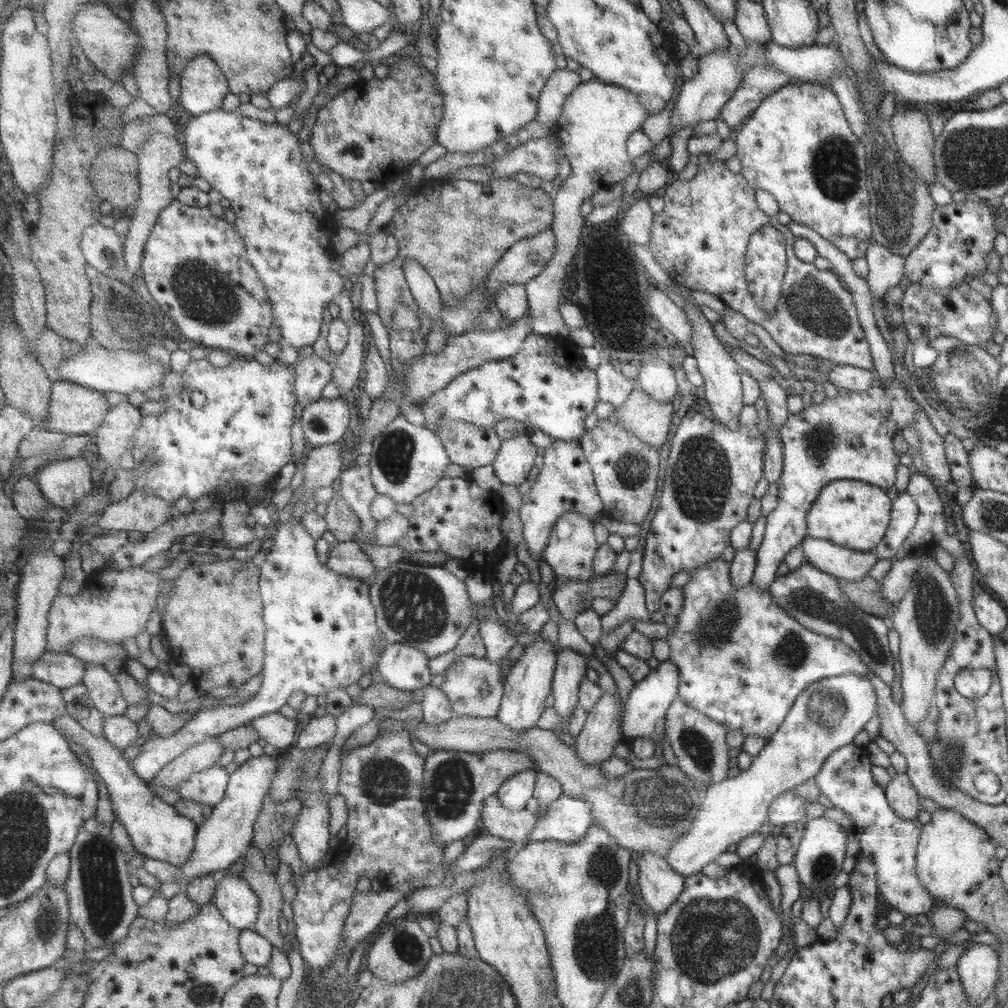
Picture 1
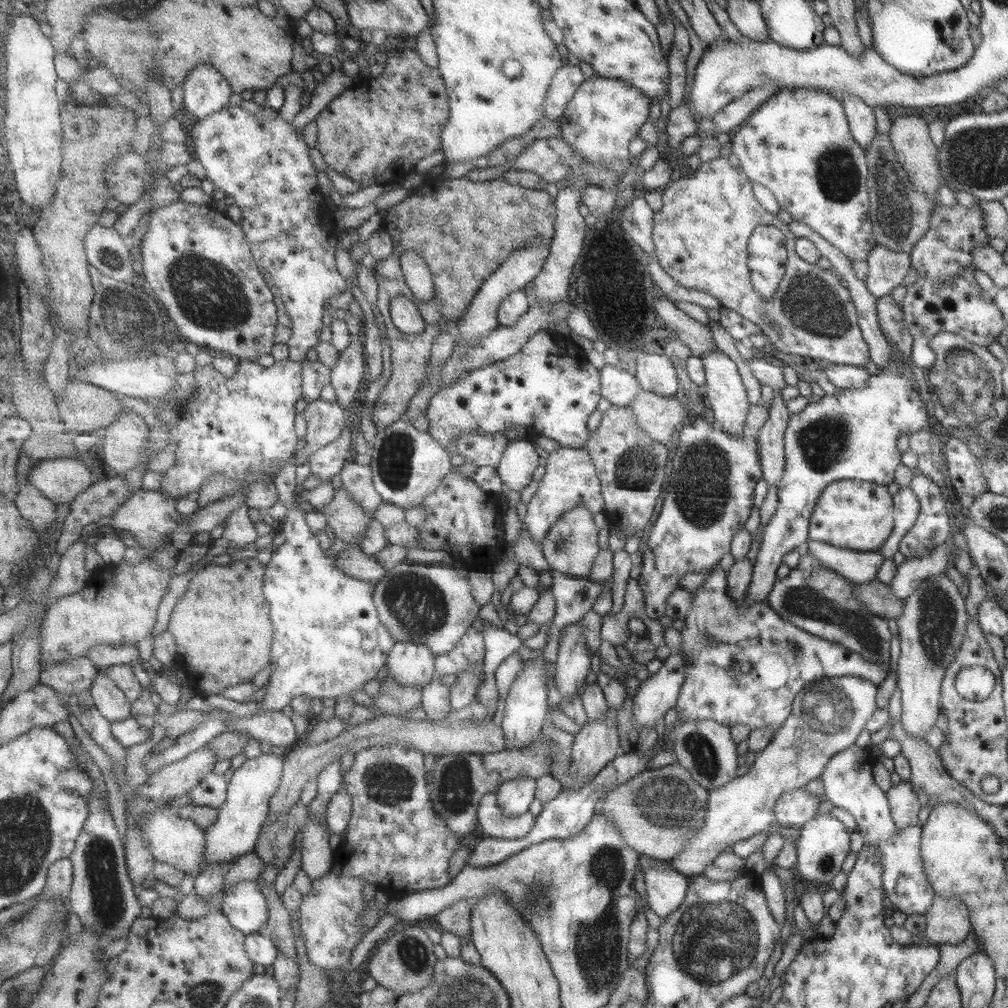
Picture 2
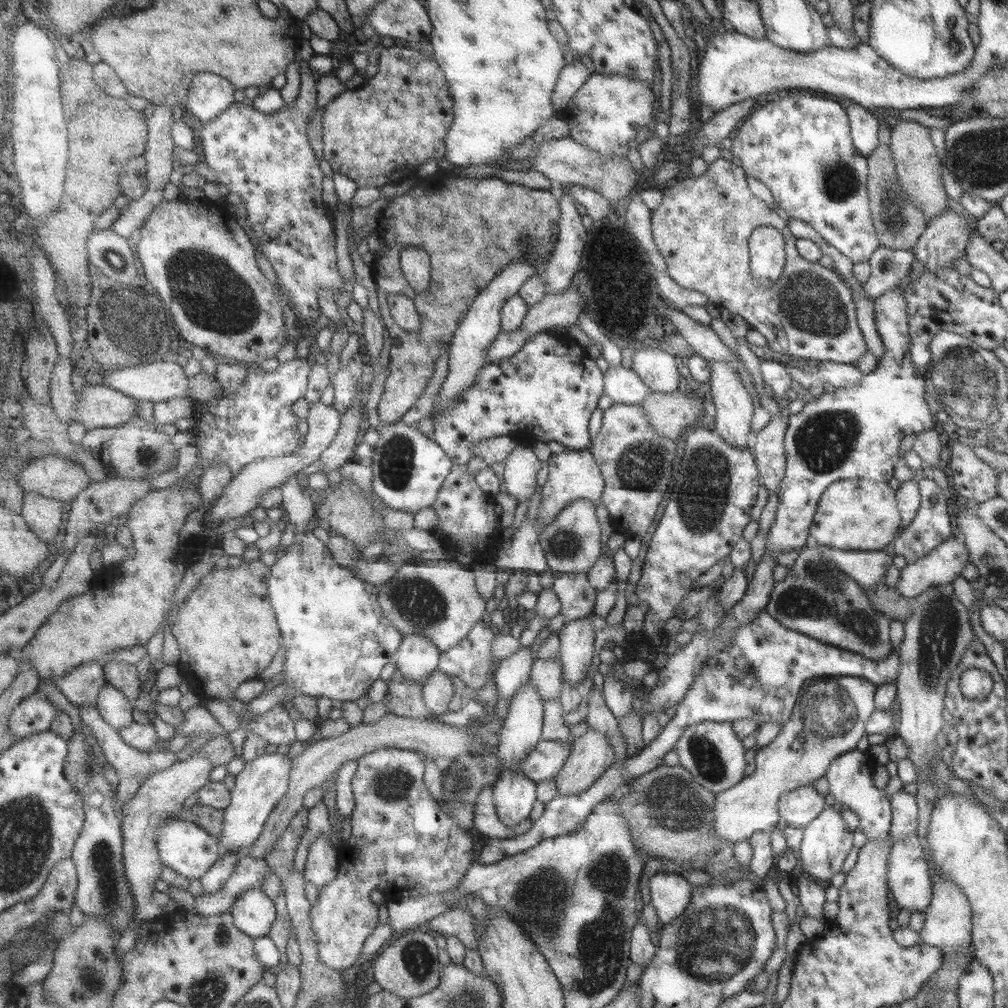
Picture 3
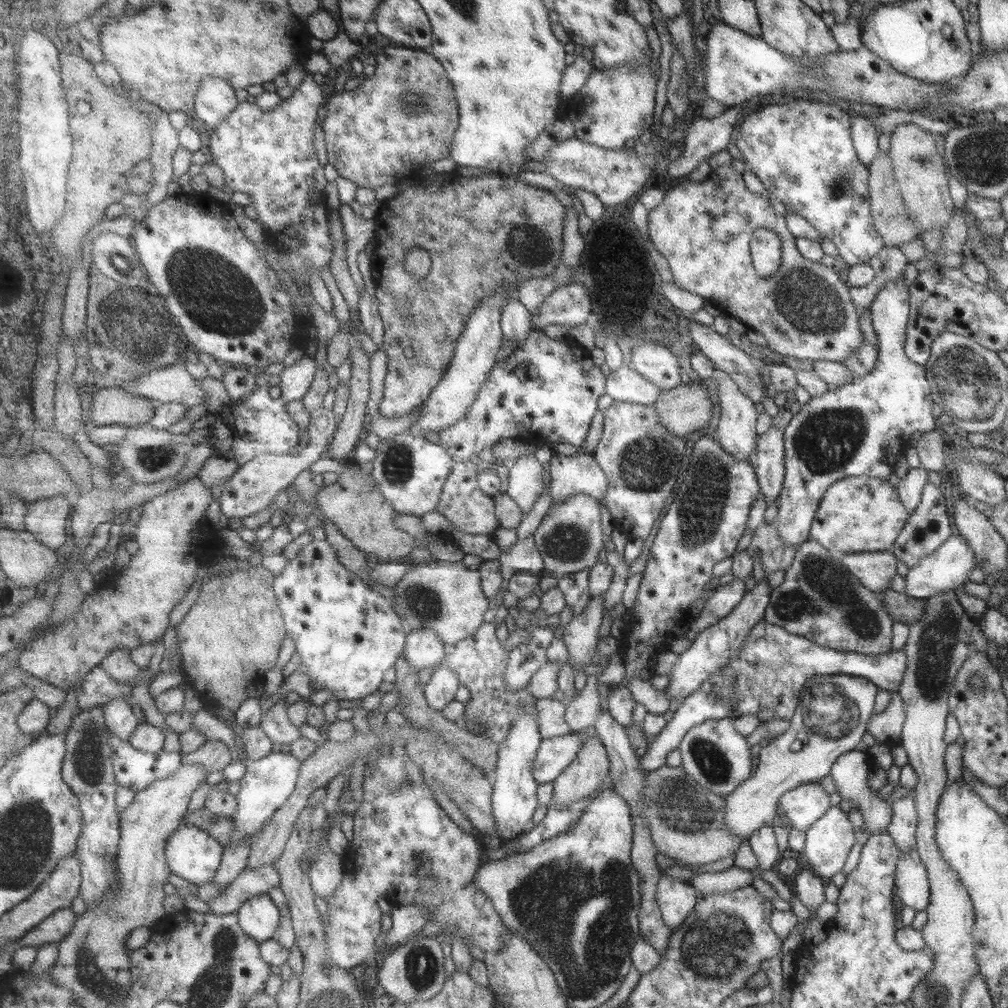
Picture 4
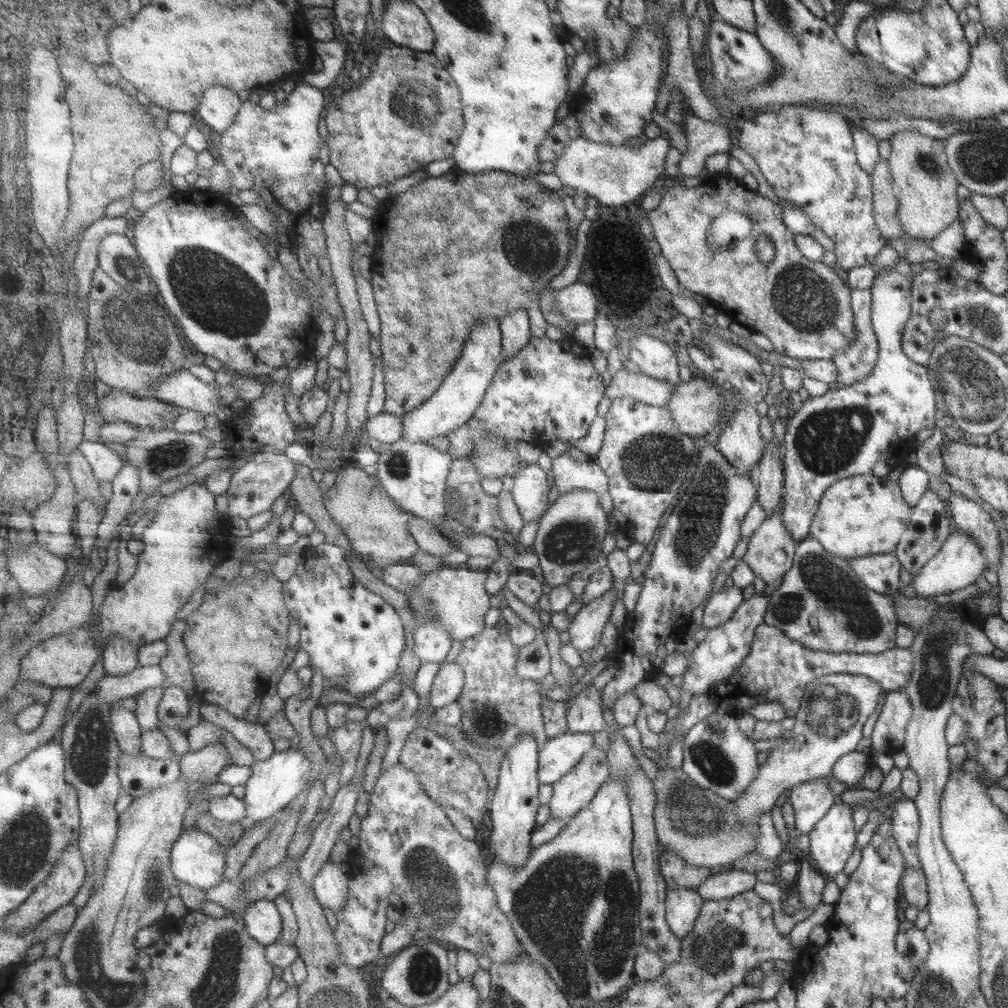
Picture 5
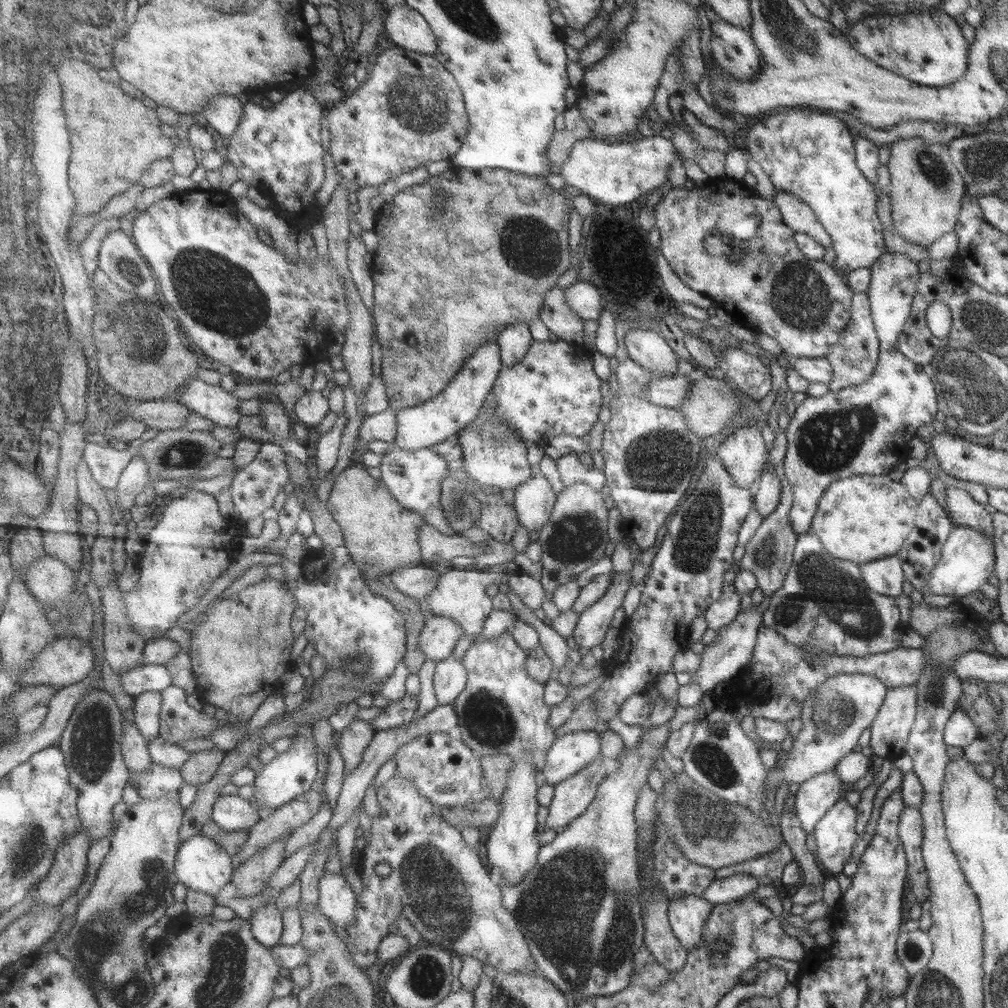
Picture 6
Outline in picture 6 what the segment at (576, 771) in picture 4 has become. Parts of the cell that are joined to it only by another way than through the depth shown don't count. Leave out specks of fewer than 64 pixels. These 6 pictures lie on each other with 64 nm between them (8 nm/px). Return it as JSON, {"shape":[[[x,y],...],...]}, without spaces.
{"shape":[[[599,756],[590,762],[579,774],[556,785],[550,815],[546,827],[557,828],[559,832],[575,822],[594,800],[598,785],[606,777],[605,768],[601,765],[603,757]]]}

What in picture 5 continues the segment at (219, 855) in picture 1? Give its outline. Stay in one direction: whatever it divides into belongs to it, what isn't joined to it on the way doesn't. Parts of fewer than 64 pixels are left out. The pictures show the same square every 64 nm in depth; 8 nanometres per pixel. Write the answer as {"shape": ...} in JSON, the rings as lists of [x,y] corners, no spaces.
{"shape":[[[296,747],[293,750],[286,749],[275,753],[271,759],[259,761],[250,767],[252,773],[244,784],[246,789],[243,797],[248,806],[247,818],[242,822],[246,830],[258,822],[281,816],[284,809],[307,788],[313,765],[313,762],[305,758],[305,754]]]}

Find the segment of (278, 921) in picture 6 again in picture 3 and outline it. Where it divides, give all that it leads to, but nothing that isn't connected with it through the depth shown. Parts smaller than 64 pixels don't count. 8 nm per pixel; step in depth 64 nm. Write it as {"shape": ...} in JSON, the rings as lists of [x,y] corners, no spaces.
{"shape":[[[259,886],[243,892],[229,912],[235,917],[235,924],[244,934],[250,935],[253,939],[261,939],[263,936],[268,936],[273,924],[275,924],[275,920],[277,920],[275,902]]]}

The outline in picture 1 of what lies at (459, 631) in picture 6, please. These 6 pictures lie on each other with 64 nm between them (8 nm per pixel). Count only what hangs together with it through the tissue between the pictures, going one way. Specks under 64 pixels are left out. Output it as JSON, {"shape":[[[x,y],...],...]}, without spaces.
{"shape":[[[389,644],[379,661],[377,671],[381,680],[385,679],[391,686],[401,690],[422,690],[431,684],[434,674],[431,670],[431,657],[424,650],[408,644]]]}

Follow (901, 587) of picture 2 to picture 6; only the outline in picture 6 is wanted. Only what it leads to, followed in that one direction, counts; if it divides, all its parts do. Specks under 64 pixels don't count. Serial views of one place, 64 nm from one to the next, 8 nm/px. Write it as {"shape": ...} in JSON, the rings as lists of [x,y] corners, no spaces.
{"shape":[[[955,526],[949,532],[943,544],[940,559],[935,563],[926,580],[925,592],[963,601],[968,595],[980,591],[983,584],[987,584],[989,576],[994,572],[994,560],[994,544],[991,544],[991,540],[987,540],[985,534],[971,528]]]}

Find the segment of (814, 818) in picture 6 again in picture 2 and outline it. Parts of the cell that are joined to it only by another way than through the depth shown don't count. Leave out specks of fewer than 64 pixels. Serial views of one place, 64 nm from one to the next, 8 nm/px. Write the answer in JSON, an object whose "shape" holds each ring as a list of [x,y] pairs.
{"shape":[[[804,787],[790,791],[783,790],[774,804],[774,824],[800,829],[805,822],[816,815],[819,801],[822,799],[822,797],[808,794]]]}

